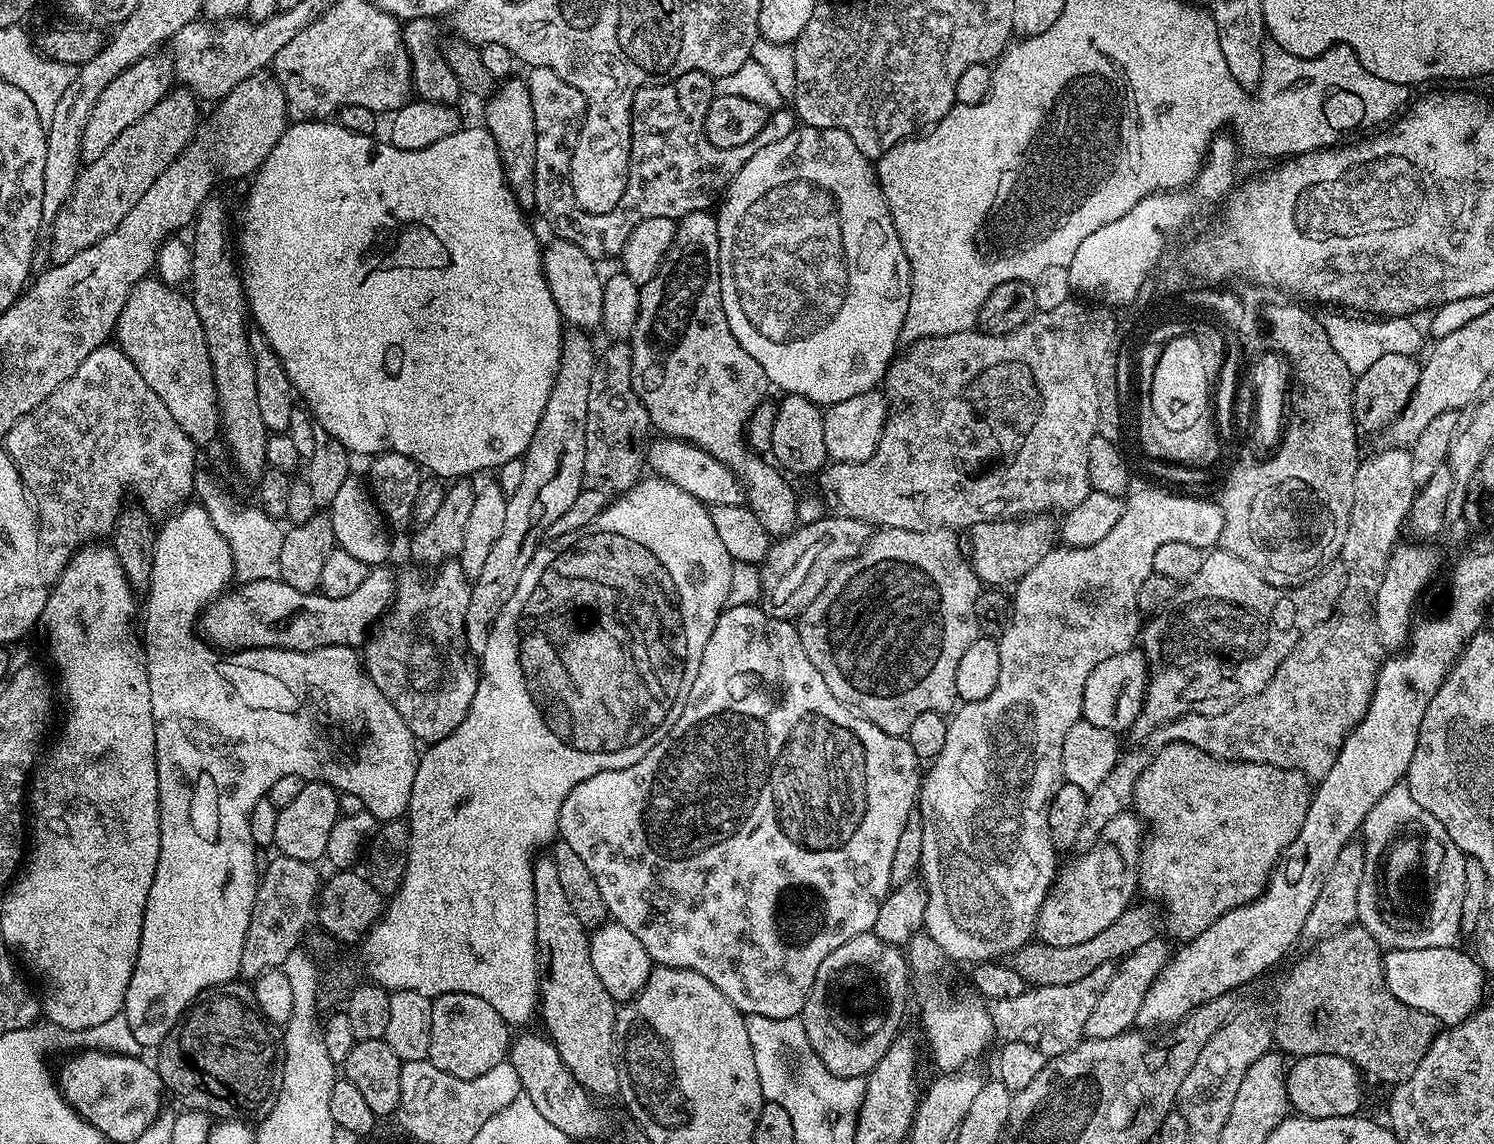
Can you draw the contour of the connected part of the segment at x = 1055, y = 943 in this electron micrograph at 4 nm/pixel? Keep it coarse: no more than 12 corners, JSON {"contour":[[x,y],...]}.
{"contour":[[1087,849],[1059,873],[1036,919],[1039,943],[1088,942],[1129,907],[1137,869],[1108,900],[1108,856]]}

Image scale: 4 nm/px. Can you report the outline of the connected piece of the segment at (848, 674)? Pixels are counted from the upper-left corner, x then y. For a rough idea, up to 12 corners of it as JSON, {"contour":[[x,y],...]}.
{"contour":[[951,528],[877,531],[795,621],[907,737],[957,707],[982,591]]}

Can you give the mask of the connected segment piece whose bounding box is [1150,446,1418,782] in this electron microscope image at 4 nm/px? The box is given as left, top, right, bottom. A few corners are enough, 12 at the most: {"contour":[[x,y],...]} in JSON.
{"contour":[[1361,459],[1336,609],[1268,685],[1156,746],[1319,782],[1372,701],[1374,601],[1418,485]]}

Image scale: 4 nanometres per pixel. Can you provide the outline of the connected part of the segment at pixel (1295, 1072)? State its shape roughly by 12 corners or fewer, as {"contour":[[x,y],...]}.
{"contour":[[1334,1054],[1299,1057],[1284,1077],[1293,1113],[1361,1111],[1362,1073]]}

